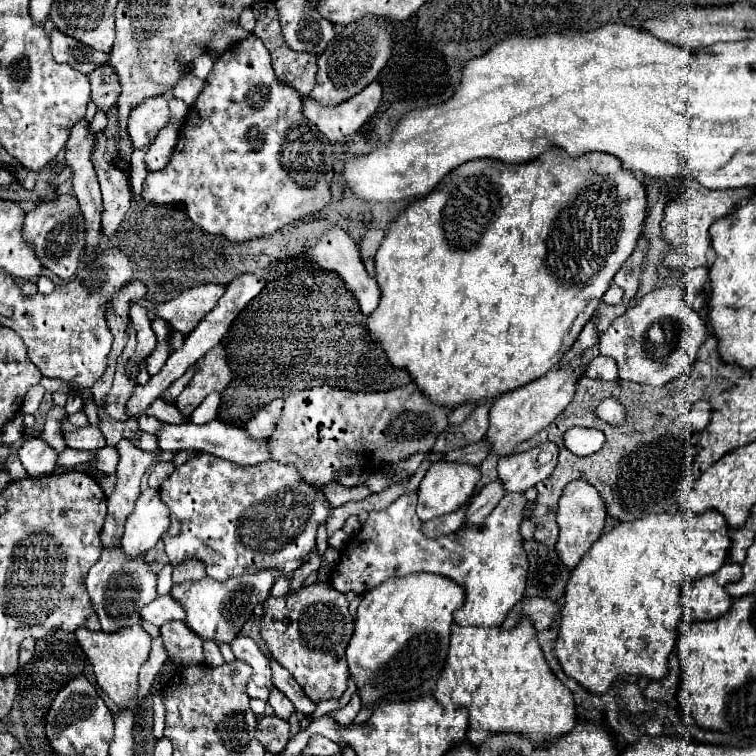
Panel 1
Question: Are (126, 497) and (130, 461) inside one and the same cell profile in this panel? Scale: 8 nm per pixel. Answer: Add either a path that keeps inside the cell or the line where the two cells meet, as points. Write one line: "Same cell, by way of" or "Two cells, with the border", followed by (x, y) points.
Same cell, by way of (122, 488)

